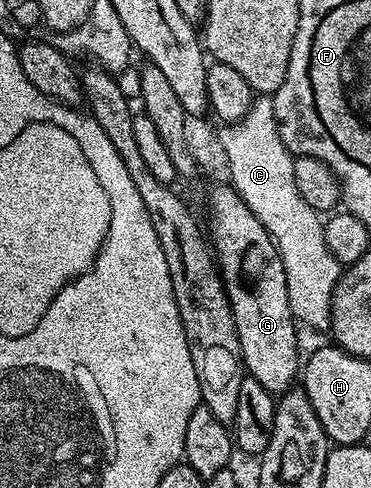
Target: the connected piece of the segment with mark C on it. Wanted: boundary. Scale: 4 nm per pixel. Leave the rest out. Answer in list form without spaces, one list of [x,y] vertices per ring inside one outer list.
[[[253,98],[248,112],[240,120],[221,126],[218,134],[226,149],[230,186],[240,194],[250,213],[262,221],[282,257],[293,318],[309,328],[327,330],[331,324],[333,289],[341,277],[342,265],[328,251],[321,216],[302,201],[294,185],[294,157],[278,133],[271,98]]]

